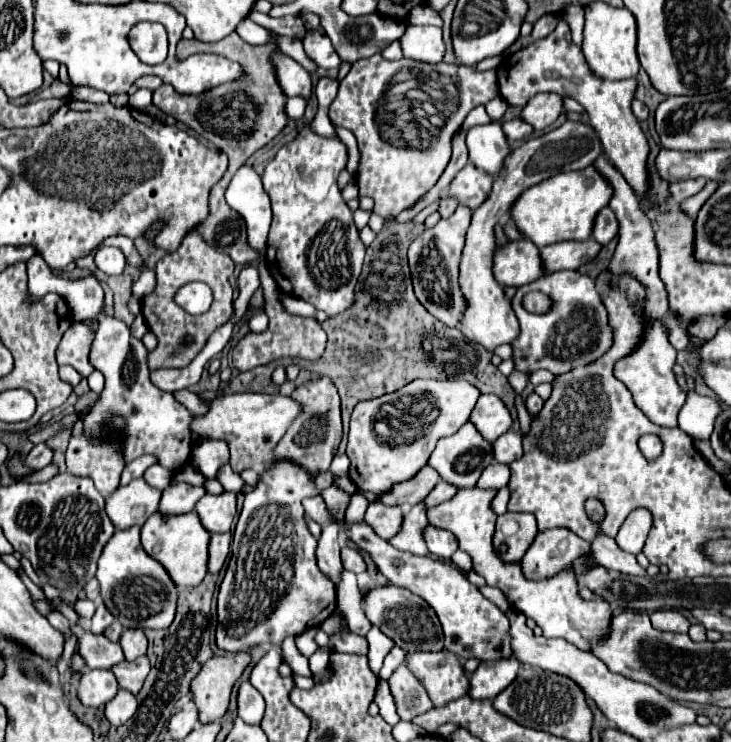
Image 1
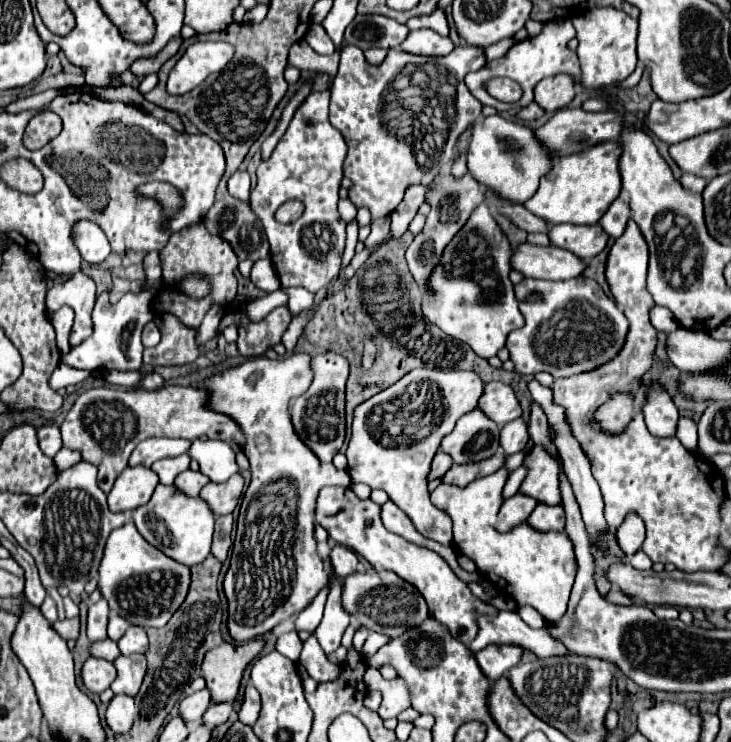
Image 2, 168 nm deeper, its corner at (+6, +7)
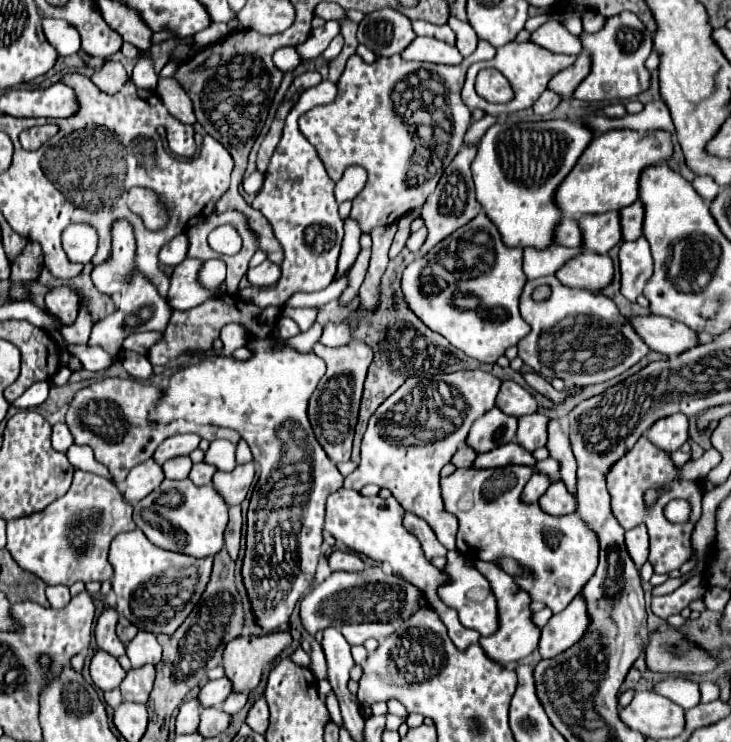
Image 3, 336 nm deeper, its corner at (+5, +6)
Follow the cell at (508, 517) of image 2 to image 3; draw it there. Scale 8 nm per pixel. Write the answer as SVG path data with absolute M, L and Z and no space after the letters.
M533 473L531 479L527 481L525 489L523 489L523 501L527 503L535 503L539 501L539 497L547 491L547 487L551 485L551 479L543 473Z

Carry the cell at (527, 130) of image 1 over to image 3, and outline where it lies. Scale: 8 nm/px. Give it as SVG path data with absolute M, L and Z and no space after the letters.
M547 89L547 91L543 91L543 95L539 97L539 101L533 105L533 111L535 111L537 115L547 115L547 113L551 113L559 103L561 103L561 95L555 93L555 91L551 91L551 89Z

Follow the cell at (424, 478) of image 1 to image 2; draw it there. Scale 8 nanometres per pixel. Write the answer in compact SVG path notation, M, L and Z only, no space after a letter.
M436 452L436 456L432 458L432 466L430 466L430 472L428 472L428 482L430 480L436 480L440 478L448 468L450 468L450 458L444 456L444 452Z

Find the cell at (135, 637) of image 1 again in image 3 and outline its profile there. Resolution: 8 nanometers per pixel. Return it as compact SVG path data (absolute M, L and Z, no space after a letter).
M139 631L137 637L127 645L127 657L131 659L133 667L143 667L147 663L157 665L161 661L161 645L153 633Z

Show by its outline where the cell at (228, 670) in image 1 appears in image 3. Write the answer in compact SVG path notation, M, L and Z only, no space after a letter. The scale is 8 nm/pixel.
M275 631L267 635L241 635L225 647L223 665L225 675L235 683L237 693L253 691L265 667L271 665L279 653L291 645L291 635L287 631Z

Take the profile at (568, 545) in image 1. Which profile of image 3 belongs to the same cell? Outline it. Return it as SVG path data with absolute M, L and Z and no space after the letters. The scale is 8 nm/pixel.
M561 479L551 483L547 493L543 493L543 497L539 499L539 505L543 505L543 509L547 509L547 513L555 513L555 515L573 513L575 503L577 503L575 495L567 491L567 487Z

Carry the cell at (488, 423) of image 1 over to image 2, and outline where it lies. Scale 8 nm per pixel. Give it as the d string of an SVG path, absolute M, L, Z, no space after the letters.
M488 382L484 386L484 394L478 400L478 408L494 420L498 426L504 426L516 418L520 418L522 410L510 386L502 382Z

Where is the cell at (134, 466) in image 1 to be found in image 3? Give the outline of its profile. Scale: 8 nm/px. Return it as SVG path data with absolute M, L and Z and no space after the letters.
M173 435L173 437L167 437L155 451L153 459L163 465L165 461L169 461L171 457L177 457L177 455L189 455L191 451L195 451L199 447L199 441L201 437L199 435Z

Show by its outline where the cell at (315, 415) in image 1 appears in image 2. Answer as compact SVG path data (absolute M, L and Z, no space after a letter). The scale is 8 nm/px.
M326 352L322 356L314 356L310 368L314 372L312 384L302 396L292 400L290 420L298 438L318 456L318 460L332 462L332 456L344 444L344 386L348 378L348 364L344 356Z

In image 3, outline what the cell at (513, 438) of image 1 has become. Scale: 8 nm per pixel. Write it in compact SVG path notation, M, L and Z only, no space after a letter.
M541 413L523 415L519 417L519 429L517 429L517 443L523 445L527 451L535 451L539 447L547 445L547 425L549 417Z

